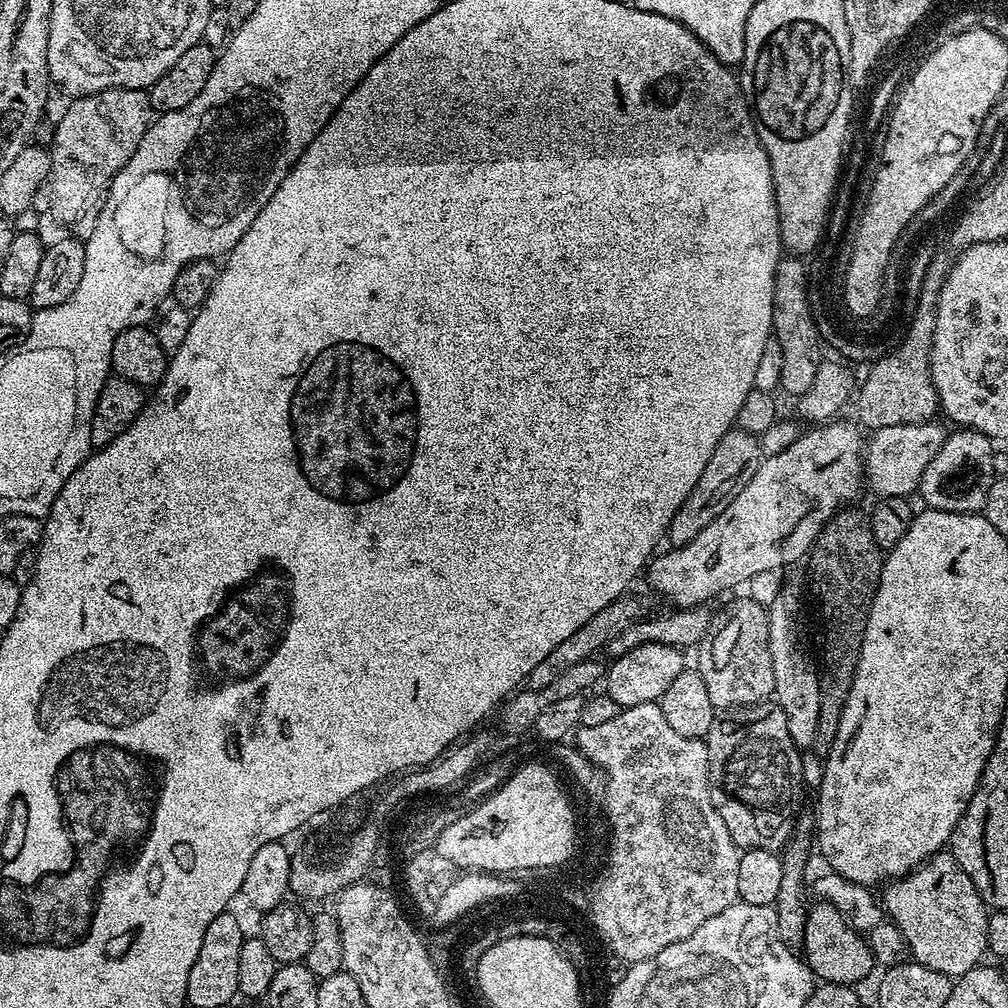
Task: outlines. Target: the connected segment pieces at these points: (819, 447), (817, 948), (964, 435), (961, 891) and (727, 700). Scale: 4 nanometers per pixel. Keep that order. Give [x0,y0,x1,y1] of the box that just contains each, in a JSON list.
[[646,422,864,609],[803,902,874,986],[918,430,997,513],[883,855,990,978],[698,596,774,710]]

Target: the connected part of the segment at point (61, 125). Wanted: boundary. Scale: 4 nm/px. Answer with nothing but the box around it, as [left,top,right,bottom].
[50,88,150,224]

